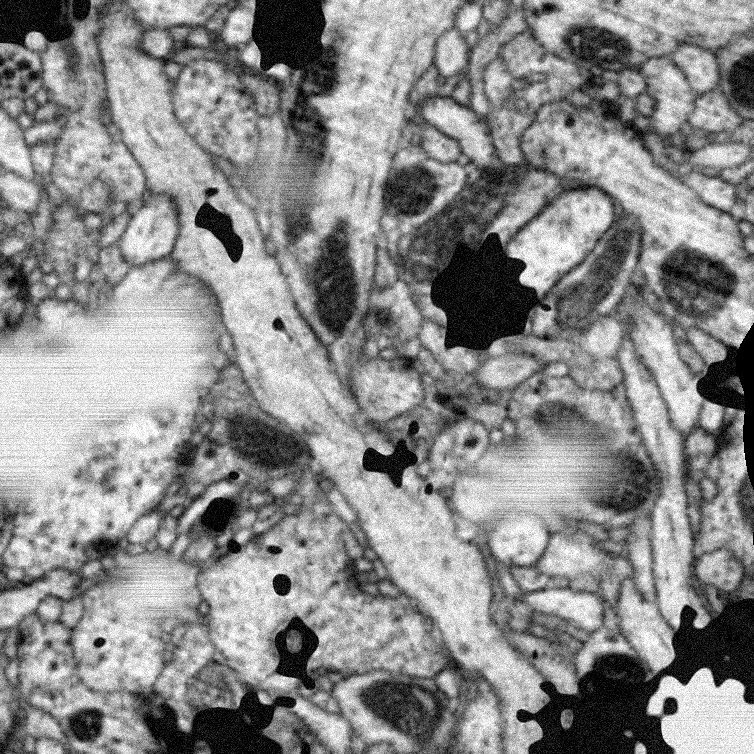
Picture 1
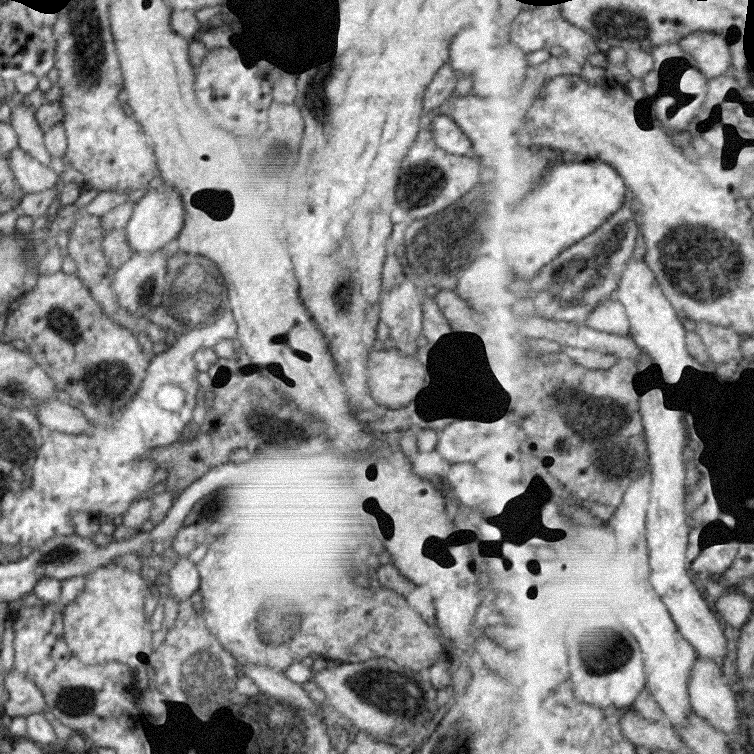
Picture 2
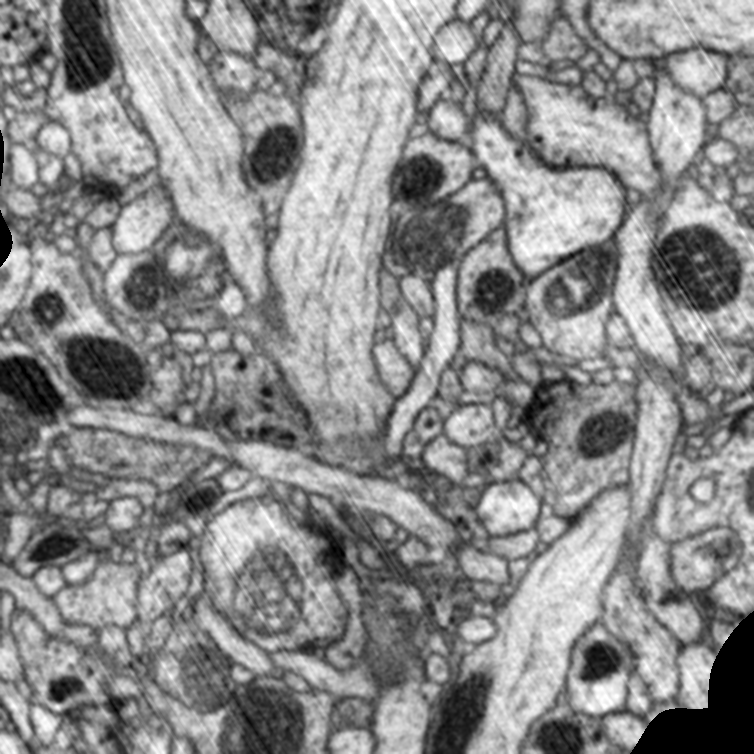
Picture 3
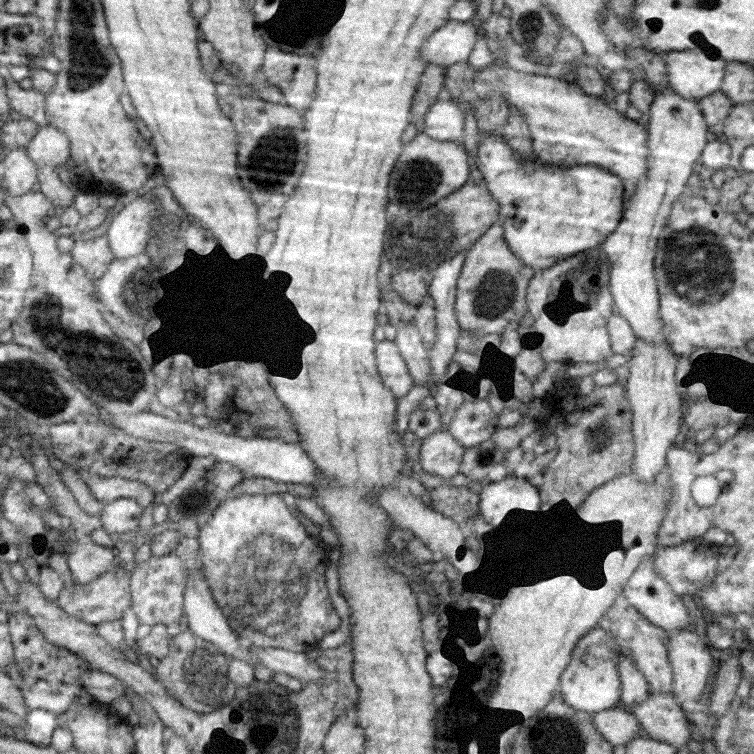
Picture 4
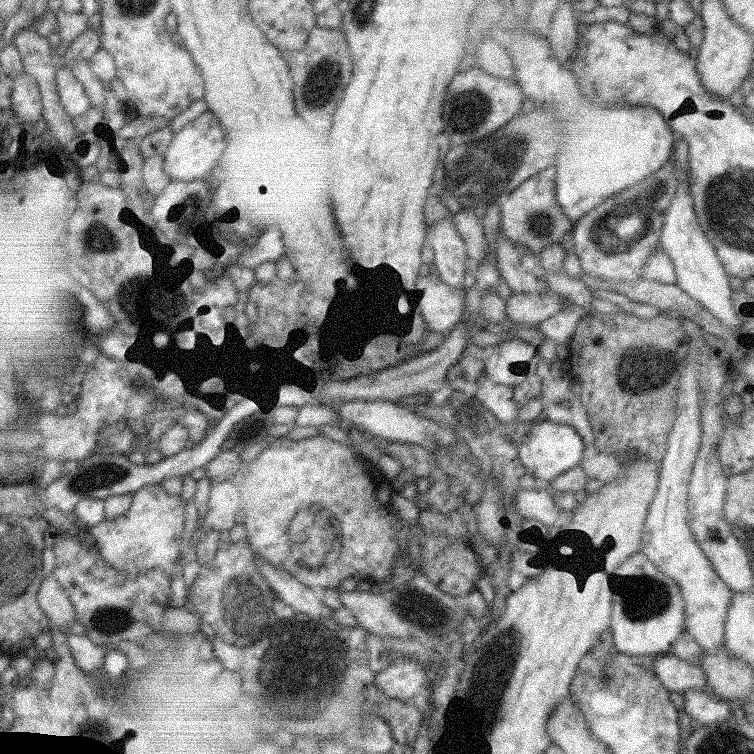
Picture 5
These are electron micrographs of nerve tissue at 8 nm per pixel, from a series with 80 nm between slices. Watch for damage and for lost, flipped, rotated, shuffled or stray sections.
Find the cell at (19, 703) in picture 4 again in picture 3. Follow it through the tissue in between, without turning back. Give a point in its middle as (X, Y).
(19, 707)

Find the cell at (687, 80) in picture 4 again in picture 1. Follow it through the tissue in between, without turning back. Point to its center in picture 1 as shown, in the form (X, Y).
(701, 66)

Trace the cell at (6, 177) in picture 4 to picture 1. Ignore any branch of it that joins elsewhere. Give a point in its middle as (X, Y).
(19, 193)

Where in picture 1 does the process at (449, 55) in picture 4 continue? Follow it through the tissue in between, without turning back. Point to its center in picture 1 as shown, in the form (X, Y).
(452, 56)

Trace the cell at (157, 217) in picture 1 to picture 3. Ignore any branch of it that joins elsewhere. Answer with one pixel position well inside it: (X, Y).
(140, 223)

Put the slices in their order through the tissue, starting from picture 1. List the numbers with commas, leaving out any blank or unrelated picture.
1, 2, 5, 3, 4

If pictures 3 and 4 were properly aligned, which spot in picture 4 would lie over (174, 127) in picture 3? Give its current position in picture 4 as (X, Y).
(174, 127)

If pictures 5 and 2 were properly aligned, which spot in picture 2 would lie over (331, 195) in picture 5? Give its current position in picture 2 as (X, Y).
(286, 272)

